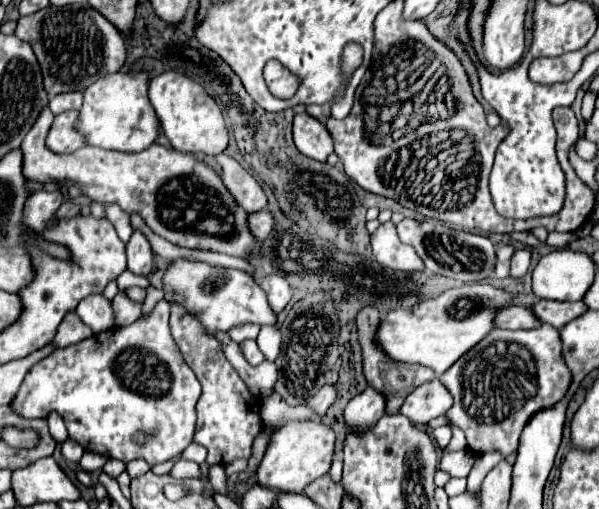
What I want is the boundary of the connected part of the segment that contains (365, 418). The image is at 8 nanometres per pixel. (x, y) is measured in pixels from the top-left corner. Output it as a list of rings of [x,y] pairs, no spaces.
[[[370,386],[362,394],[352,398],[344,410],[346,426],[358,432],[372,428],[384,414],[386,414],[386,396]]]

